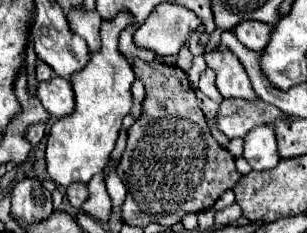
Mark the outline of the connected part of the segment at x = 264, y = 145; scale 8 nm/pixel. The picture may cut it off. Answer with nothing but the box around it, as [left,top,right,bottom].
[244,124,280,170]

